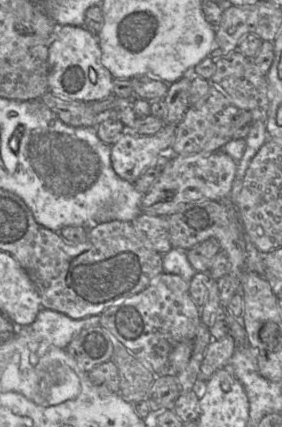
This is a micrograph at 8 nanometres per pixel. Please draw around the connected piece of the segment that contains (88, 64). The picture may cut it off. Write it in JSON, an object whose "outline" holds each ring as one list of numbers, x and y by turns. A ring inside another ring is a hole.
{"outline":[[64,25,56,28,55,39,48,51,48,86,49,91,63,99,79,100,84,102,99,101,113,93,114,77,102,64,102,51,98,36,92,34,84,26]]}

